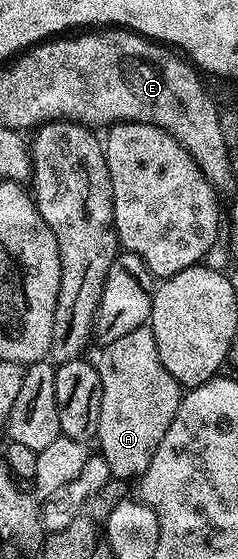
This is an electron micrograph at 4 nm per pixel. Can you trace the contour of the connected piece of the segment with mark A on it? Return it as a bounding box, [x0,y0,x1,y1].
[96,325,184,481]

